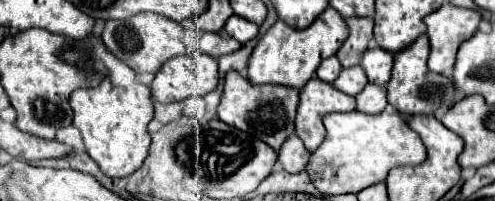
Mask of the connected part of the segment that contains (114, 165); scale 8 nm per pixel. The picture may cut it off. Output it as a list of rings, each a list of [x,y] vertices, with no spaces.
[[[92,33],[84,41],[72,41],[72,45],[76,47],[70,47],[62,53],[64,61],[72,65],[80,63],[80,67],[102,75],[100,85],[72,91],[70,107],[74,111],[74,127],[80,129],[88,155],[100,165],[106,175],[126,177],[134,173],[148,155],[150,135],[146,127],[154,115],[150,89],[136,79],[136,71],[112,55],[112,51],[102,43],[100,35]]]

